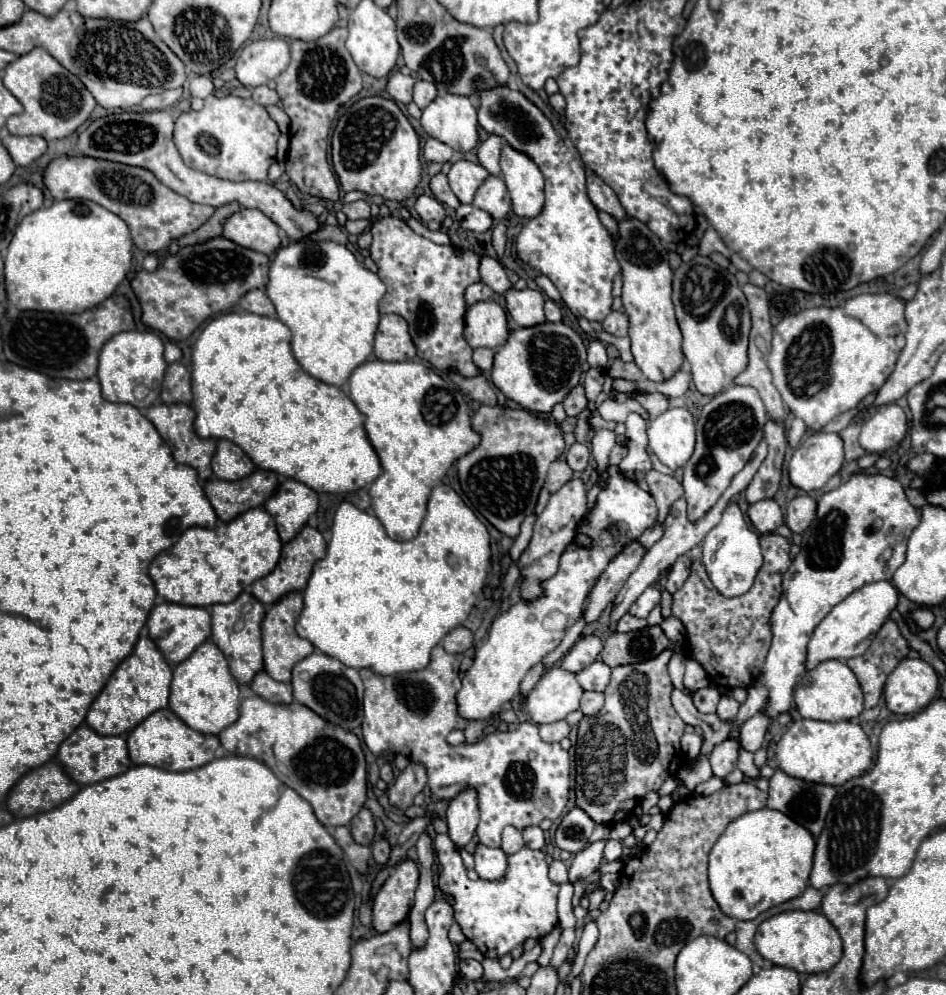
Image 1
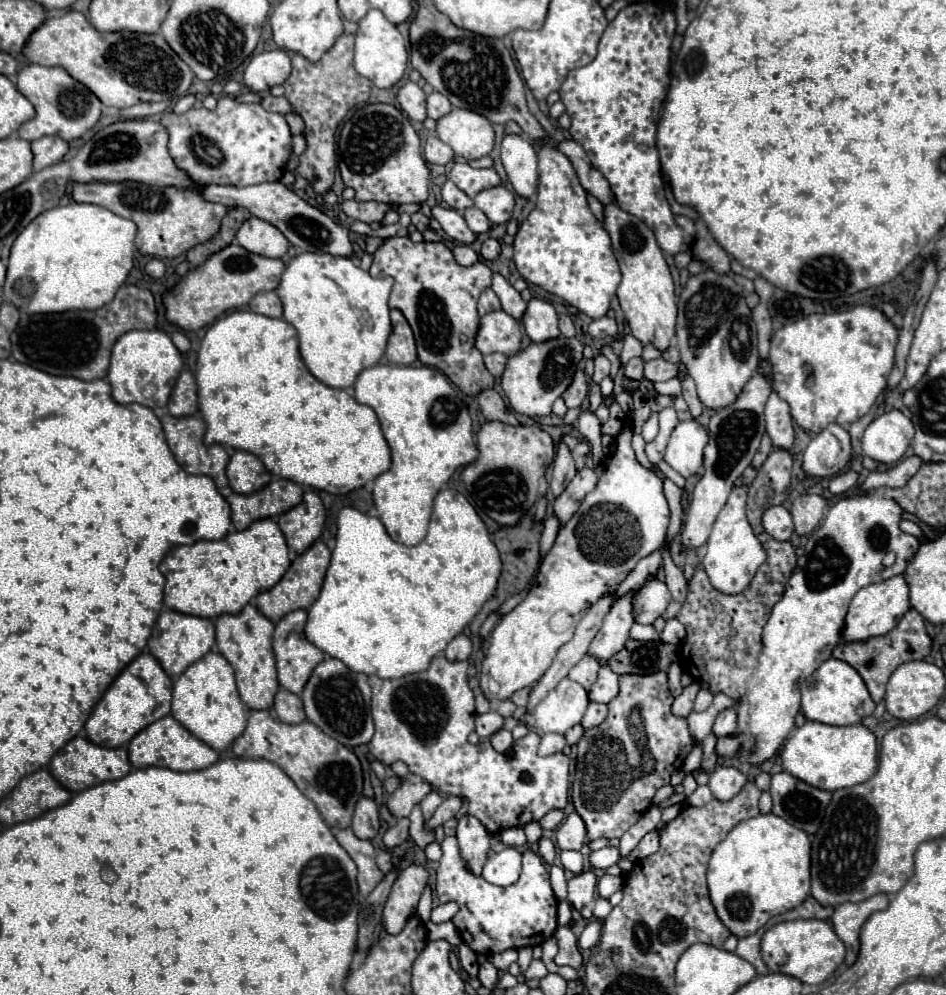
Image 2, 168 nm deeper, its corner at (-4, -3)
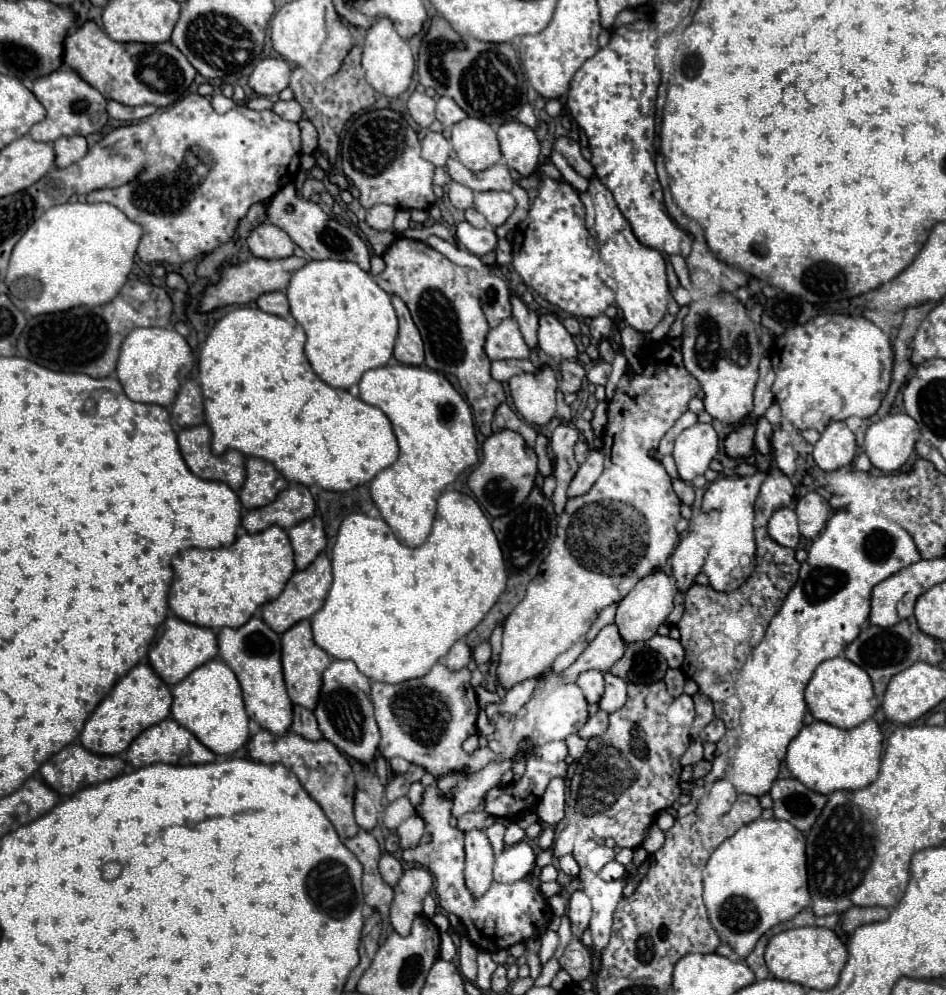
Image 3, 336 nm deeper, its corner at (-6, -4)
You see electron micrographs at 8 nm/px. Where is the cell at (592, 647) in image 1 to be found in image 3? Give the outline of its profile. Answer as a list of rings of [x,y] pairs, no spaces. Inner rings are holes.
[[[589,670],[589,672],[581,672],[577,678],[577,686],[583,690],[587,702],[597,704],[599,698],[603,696],[603,674],[597,670]]]

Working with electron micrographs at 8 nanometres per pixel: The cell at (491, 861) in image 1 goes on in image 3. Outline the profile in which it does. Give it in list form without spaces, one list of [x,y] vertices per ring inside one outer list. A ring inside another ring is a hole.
[[[519,842],[505,848],[501,856],[497,856],[493,878],[495,882],[511,884],[525,878],[533,868],[535,868],[535,854],[531,846],[527,842]]]

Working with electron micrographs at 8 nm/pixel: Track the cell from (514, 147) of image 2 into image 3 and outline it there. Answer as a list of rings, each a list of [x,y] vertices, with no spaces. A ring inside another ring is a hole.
[[[513,120],[513,122],[503,124],[497,136],[499,136],[501,154],[507,166],[517,170],[523,178],[531,176],[539,162],[539,142],[533,130]]]

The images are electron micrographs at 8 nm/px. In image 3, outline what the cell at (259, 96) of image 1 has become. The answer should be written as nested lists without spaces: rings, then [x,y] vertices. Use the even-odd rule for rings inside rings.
[[[279,100],[279,102],[275,102],[273,112],[279,114],[283,120],[289,120],[289,122],[299,122],[301,116],[303,116],[303,108],[295,100],[289,100],[289,102]]]

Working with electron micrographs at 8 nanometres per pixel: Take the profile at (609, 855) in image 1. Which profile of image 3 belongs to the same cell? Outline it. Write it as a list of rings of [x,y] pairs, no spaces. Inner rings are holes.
[[[599,844],[599,846],[595,846],[595,848],[587,854],[585,864],[587,864],[589,870],[599,872],[599,870],[601,870],[607,862],[611,862],[611,860],[615,860],[615,850],[609,848],[609,846],[605,846],[605,844]]]

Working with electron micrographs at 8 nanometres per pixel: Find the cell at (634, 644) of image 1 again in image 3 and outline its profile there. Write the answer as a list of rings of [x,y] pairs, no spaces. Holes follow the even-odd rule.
[[[633,642],[627,644],[623,658],[615,662],[611,674],[623,678],[625,682],[629,680],[635,684],[651,684],[663,680],[667,668],[667,660],[659,652],[651,650],[643,642]]]

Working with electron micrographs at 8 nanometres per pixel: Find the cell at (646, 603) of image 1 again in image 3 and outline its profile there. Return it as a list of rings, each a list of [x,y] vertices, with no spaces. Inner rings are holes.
[[[665,572],[649,574],[643,580],[635,584],[635,588],[619,602],[615,624],[619,626],[619,632],[625,642],[637,642],[637,640],[649,640],[657,634],[659,624],[663,624],[673,610],[673,596],[675,596],[675,584]]]

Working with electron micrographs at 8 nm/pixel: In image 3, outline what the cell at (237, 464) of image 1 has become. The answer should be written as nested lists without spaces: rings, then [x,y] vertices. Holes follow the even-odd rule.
[[[247,458],[245,484],[239,490],[239,498],[241,498],[241,504],[247,510],[251,510],[273,502],[275,496],[287,486],[289,482],[273,468],[271,462],[261,458]]]

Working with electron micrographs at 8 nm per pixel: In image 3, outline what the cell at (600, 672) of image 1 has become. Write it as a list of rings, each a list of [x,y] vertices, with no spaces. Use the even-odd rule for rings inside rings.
[[[611,672],[605,674],[605,694],[599,700],[599,708],[607,714],[619,710],[627,700],[627,684],[619,676],[613,676]]]

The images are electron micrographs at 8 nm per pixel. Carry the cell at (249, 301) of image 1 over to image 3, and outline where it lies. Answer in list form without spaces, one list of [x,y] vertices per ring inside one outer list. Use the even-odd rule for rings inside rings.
[[[285,292],[263,294],[263,296],[257,298],[257,306],[263,312],[269,312],[269,314],[275,314],[275,316],[281,316],[281,318],[289,318],[289,302],[287,302]]]

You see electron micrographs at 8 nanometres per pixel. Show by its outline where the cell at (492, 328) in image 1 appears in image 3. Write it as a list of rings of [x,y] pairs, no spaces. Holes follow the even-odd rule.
[[[505,318],[497,328],[491,328],[485,340],[485,354],[491,360],[505,358],[529,358],[529,346],[525,344],[519,324],[513,318]]]

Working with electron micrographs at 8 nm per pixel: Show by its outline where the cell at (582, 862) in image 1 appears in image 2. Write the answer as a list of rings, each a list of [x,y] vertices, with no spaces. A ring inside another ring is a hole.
[[[583,871],[569,881],[567,899],[575,911],[581,911],[585,905],[595,901],[595,885],[597,885],[597,877],[593,871]]]

